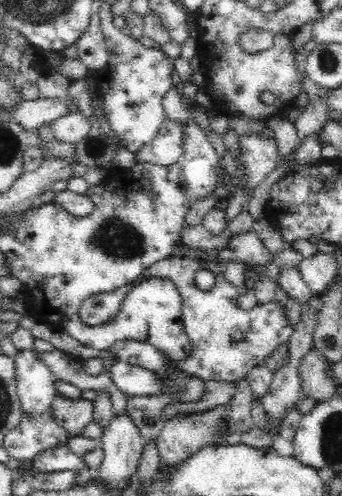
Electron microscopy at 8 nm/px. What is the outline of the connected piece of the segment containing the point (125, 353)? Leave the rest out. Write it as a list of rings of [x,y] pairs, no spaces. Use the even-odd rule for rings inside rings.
[[[172,255],[151,265],[134,280],[134,283],[139,283],[141,280],[159,277],[169,279],[177,286],[182,297],[183,327],[192,345],[189,357],[180,362],[170,362],[163,352],[159,352],[158,346],[147,342],[115,342],[109,347],[109,351],[117,359],[153,372],[163,395],[171,396],[167,394],[167,388],[175,390],[177,395],[185,391],[183,381],[172,380],[171,371],[179,371],[179,373],[183,371],[191,377],[199,377],[203,383],[217,381],[217,383],[235,383],[238,386],[253,367],[264,365],[266,357],[269,357],[279,345],[288,345],[293,333],[294,326],[288,311],[276,298],[264,304],[257,303],[247,311],[239,308],[237,288],[223,278],[219,267],[217,267],[219,283],[213,289],[200,290],[195,285],[195,273],[200,269],[207,269],[207,265],[215,265],[215,263]]]

